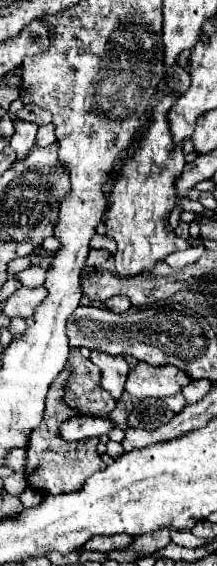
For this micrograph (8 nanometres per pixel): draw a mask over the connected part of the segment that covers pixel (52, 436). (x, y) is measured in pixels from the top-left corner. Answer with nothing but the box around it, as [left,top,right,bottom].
[25,363,107,497]

